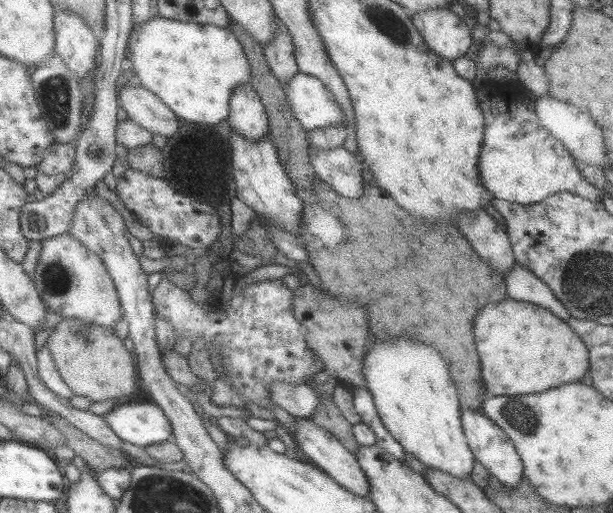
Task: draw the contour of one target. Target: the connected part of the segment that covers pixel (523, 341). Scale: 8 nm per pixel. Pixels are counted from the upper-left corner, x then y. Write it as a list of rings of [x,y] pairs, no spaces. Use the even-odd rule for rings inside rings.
[[[509,297],[498,303],[491,303],[478,312],[474,338],[480,352],[482,385],[486,387],[486,394],[490,396],[501,395],[506,399],[516,395],[542,392],[568,382],[578,382],[590,368],[588,347],[567,322],[540,306]]]

